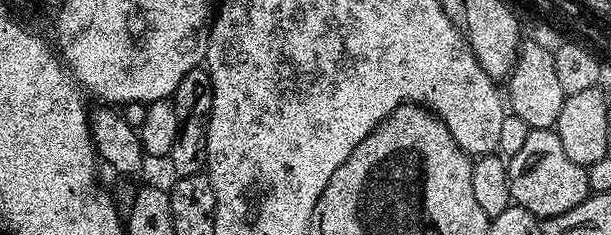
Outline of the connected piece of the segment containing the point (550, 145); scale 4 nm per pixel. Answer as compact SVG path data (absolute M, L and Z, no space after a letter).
M531 129L528 139L521 145L520 151L516 151L516 155L512 155L508 159L506 170L508 171L511 202L524 207L539 219L564 215L568 211L572 211L572 207L584 203L584 199L591 194L586 169L572 163L572 159L568 159L568 155L564 155L564 147L554 129Z

